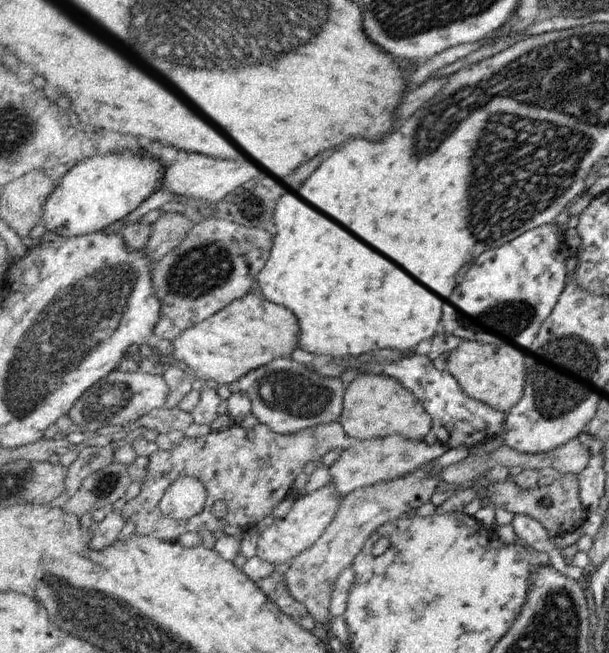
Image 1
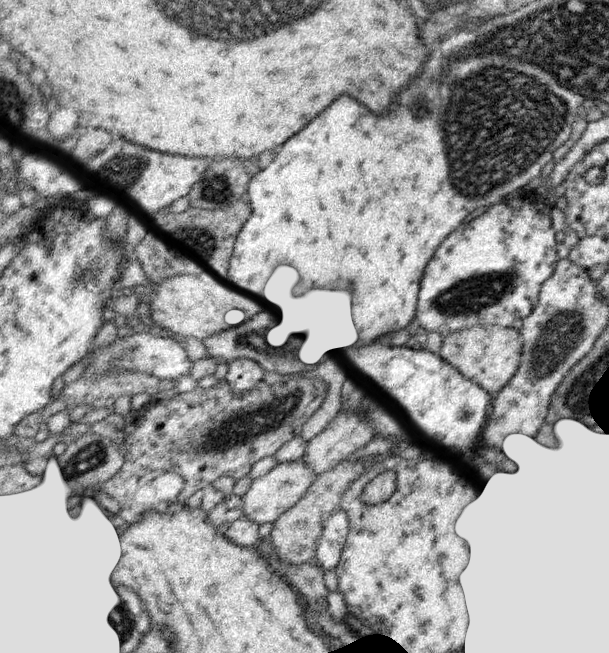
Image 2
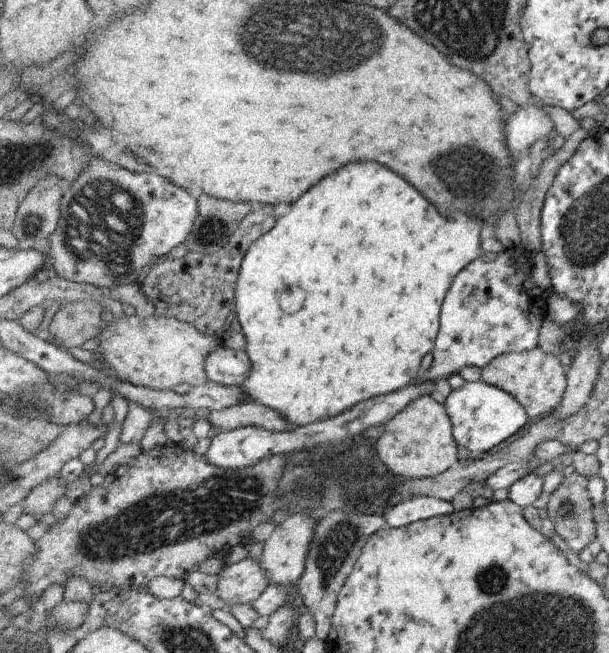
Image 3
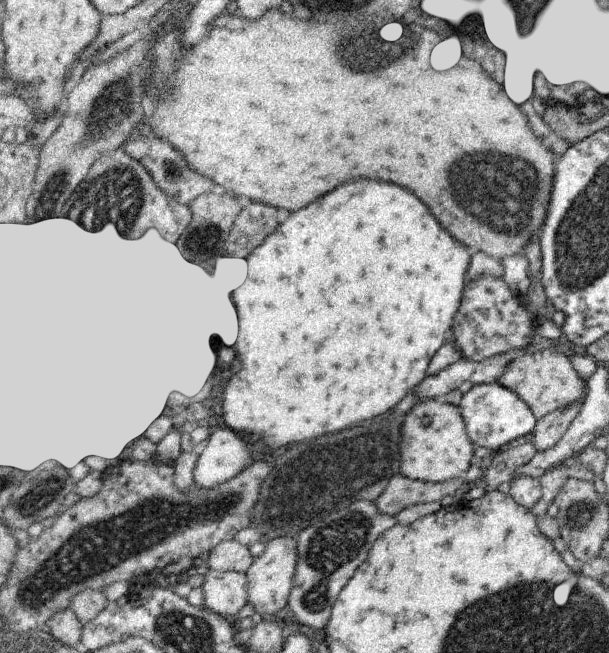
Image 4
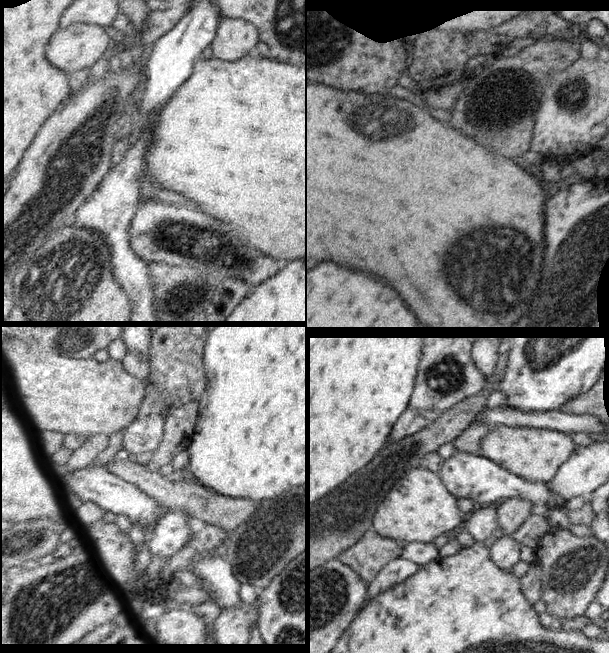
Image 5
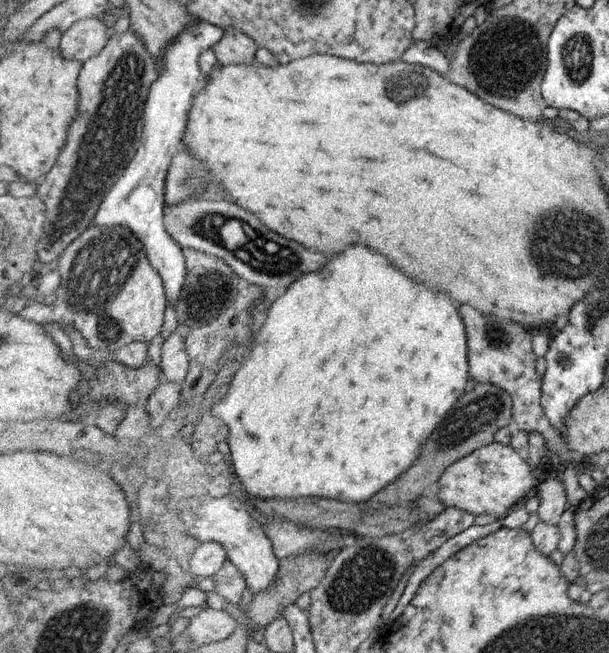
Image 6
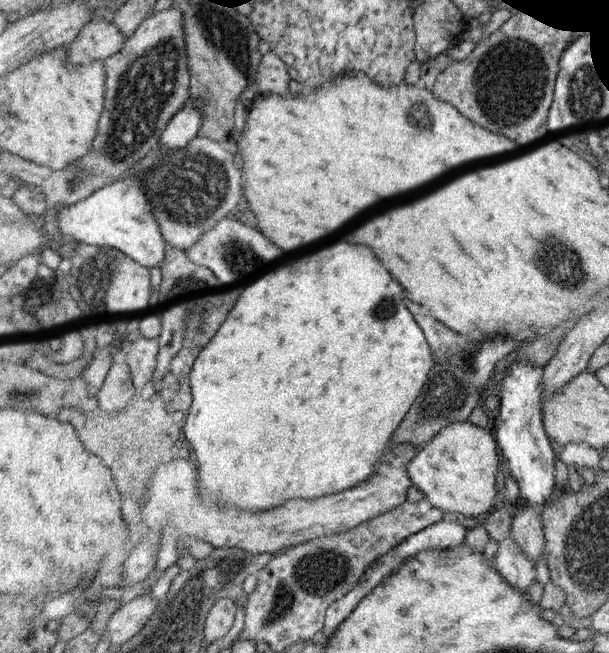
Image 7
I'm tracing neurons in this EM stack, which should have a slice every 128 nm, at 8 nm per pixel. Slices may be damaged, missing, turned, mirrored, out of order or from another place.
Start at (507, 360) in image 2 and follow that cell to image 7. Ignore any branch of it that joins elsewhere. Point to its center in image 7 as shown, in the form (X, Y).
(588, 410)

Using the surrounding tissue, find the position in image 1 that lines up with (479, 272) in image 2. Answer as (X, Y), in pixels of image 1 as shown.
(482, 312)

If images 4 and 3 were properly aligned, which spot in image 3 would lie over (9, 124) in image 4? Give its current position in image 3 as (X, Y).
(9, 124)

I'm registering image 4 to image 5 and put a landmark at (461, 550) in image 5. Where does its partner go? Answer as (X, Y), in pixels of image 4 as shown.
(487, 493)

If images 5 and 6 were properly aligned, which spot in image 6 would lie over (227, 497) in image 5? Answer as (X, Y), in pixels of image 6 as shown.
(276, 491)

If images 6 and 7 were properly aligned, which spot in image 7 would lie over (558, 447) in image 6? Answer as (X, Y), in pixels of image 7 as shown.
(515, 429)

